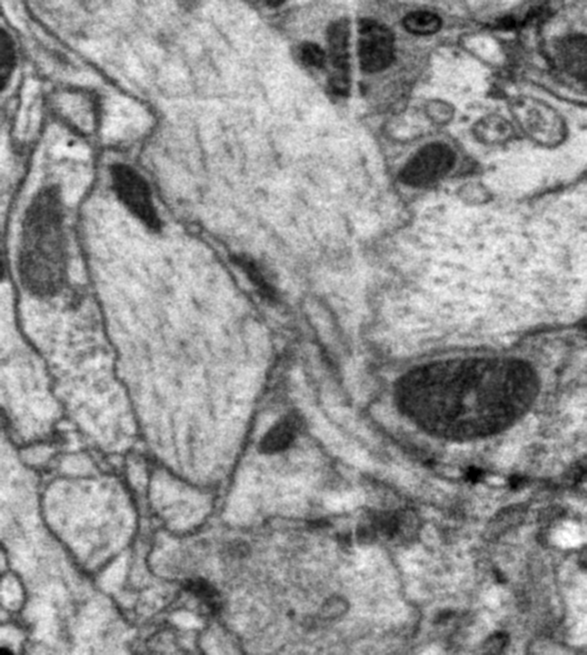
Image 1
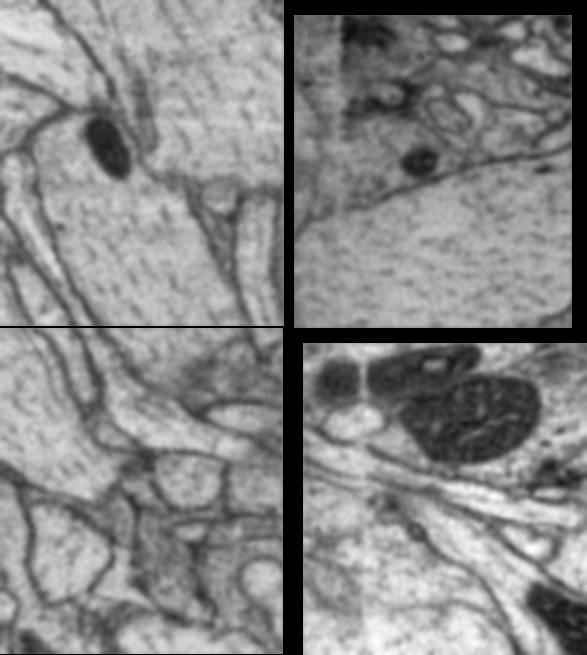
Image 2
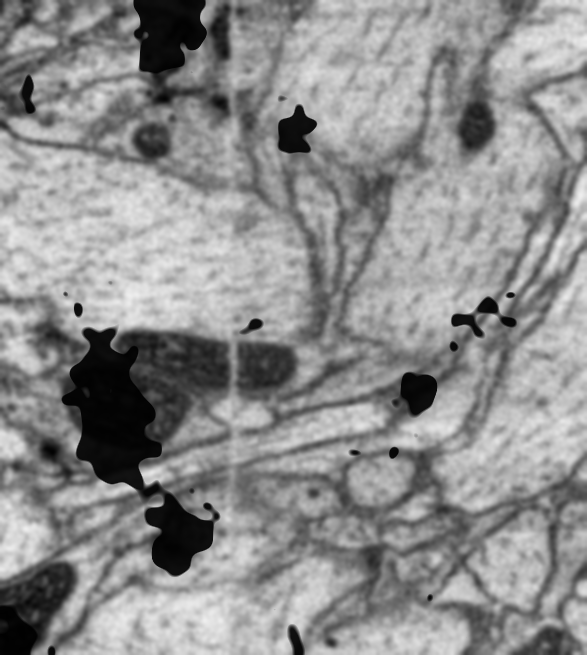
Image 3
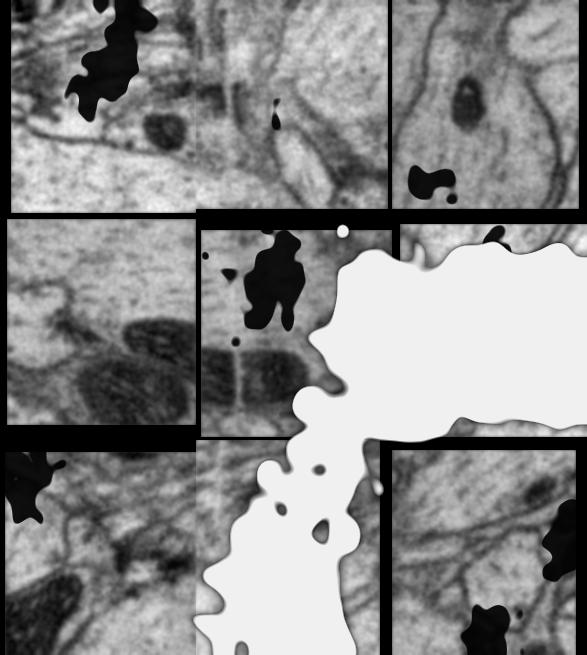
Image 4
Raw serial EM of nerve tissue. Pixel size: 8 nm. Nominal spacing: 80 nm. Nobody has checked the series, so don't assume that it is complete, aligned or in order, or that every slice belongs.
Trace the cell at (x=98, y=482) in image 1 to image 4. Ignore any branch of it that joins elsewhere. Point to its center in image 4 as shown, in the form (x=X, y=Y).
(x=505, y=584)

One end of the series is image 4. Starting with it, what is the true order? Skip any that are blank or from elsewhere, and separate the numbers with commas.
4, 3, 2, 1

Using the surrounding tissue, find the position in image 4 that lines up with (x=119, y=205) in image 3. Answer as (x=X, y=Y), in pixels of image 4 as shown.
(x=129, y=200)

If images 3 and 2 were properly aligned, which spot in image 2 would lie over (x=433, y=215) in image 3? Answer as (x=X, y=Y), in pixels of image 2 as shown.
(x=143, y=213)

